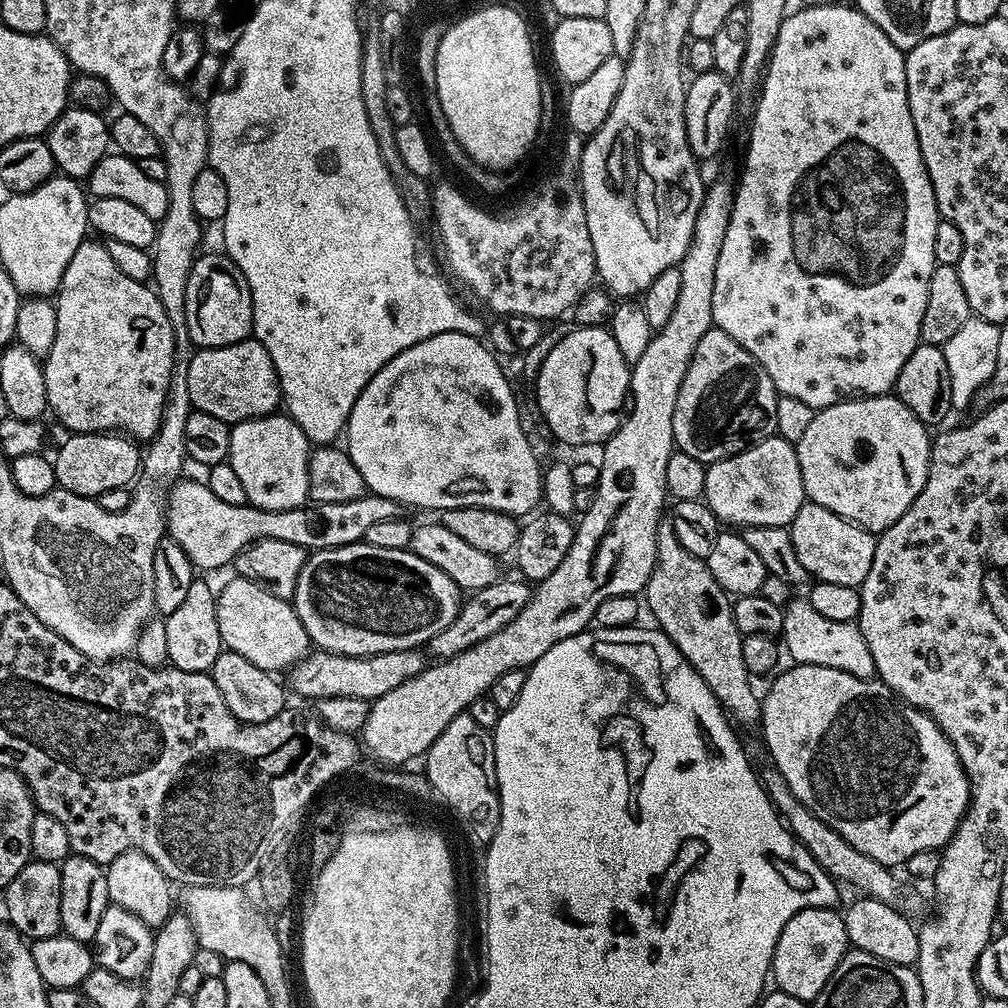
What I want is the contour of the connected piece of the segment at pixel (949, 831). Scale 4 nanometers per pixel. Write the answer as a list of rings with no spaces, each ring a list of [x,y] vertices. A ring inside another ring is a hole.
[[[793,663],[791,667],[769,686],[768,693],[763,693],[758,728],[759,731],[764,731],[764,744],[768,747],[769,754],[772,755],[771,763],[780,771],[782,778],[786,778],[794,798],[798,798],[798,802],[802,802],[806,810],[822,818],[826,826],[842,834],[842,838],[846,838],[846,842],[850,842],[854,850],[862,850],[866,858],[874,858],[874,862],[879,864],[904,866],[910,858],[914,858],[914,854],[943,849],[948,839],[954,834],[956,827],[960,825],[960,819],[968,811],[970,795],[970,785],[964,773],[964,767],[954,746],[946,738],[946,734],[942,734],[942,730],[929,716],[902,706],[896,693],[878,678],[870,680],[854,678],[854,674],[846,674],[842,670],[830,670],[830,666]]]

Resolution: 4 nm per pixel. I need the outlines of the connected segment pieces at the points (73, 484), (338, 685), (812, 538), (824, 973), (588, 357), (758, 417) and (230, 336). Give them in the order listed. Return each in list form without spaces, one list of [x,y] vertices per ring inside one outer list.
[[[83,432],[66,437],[56,456],[53,457],[55,478],[59,487],[79,497],[97,499],[106,490],[131,485],[142,466],[142,452],[131,437],[123,433]]]
[[[407,648],[393,652],[379,652],[373,656],[339,656],[323,650],[309,651],[290,670],[292,688],[300,696],[309,696],[312,702],[330,696],[349,696],[374,701],[382,694],[390,694],[402,682],[410,682],[426,666],[426,656],[420,648]]]
[[[811,502],[802,505],[798,514],[794,514],[790,535],[794,554],[798,554],[798,562],[802,562],[809,577],[822,582],[838,582],[838,586],[859,588],[864,583],[866,574],[870,574],[870,562],[874,562],[877,537],[834,514],[834,510],[826,510],[826,506]]]
[[[807,908],[786,922],[774,950],[771,979],[774,984],[776,980],[775,987],[779,991],[811,1002],[822,990],[822,986],[830,982],[830,974],[834,974],[838,962],[842,962],[849,950],[843,915],[830,908]]]
[[[573,327],[542,362],[534,381],[536,408],[564,444],[604,444],[620,429],[632,370],[607,327]]]
[[[713,326],[702,334],[686,378],[678,390],[678,402],[674,406],[674,430],[672,438],[679,451],[698,458],[705,466],[715,460],[746,450],[767,436],[776,435],[778,422],[778,393],[770,374],[730,334]]]
[[[212,252],[209,256],[197,255],[196,260],[192,263],[190,278],[186,282],[186,326],[188,327],[189,341],[197,349],[230,346],[252,336],[250,286],[246,286],[246,278],[242,274],[242,270],[238,270],[238,266],[231,258],[217,252]]]

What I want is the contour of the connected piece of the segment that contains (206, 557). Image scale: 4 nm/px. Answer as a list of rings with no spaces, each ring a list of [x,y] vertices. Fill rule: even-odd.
[[[180,478],[167,489],[164,522],[167,535],[190,558],[193,569],[224,568],[235,561],[236,556],[246,546],[256,540],[278,538],[280,542],[294,542],[309,550],[337,548],[363,541],[366,530],[386,518],[401,518],[402,505],[390,498],[365,494],[350,502],[309,502],[294,510],[262,510],[251,504],[230,506],[222,498],[214,495],[207,483]]]

